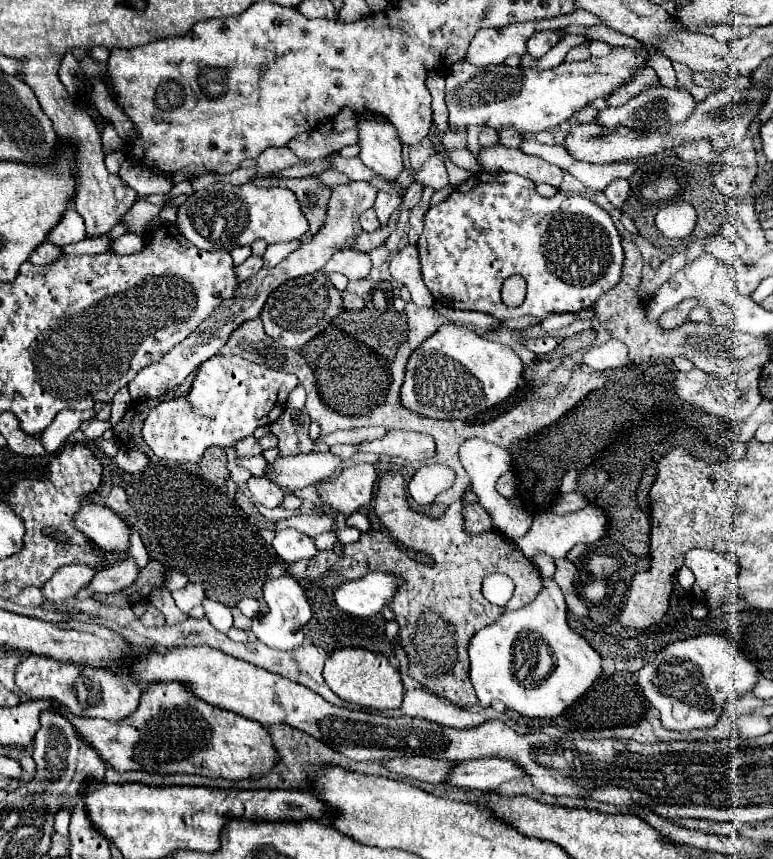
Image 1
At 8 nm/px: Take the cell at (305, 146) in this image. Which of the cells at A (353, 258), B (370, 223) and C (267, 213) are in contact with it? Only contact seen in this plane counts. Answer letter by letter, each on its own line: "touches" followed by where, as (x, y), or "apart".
A: apart
B: apart
C: apart

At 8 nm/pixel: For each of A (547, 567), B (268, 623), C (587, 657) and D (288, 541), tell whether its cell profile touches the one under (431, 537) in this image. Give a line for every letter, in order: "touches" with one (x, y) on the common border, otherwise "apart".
A: touches (537, 568)
B: touches (293, 578)
C: touches (469, 660)
D: touches (304, 559)

